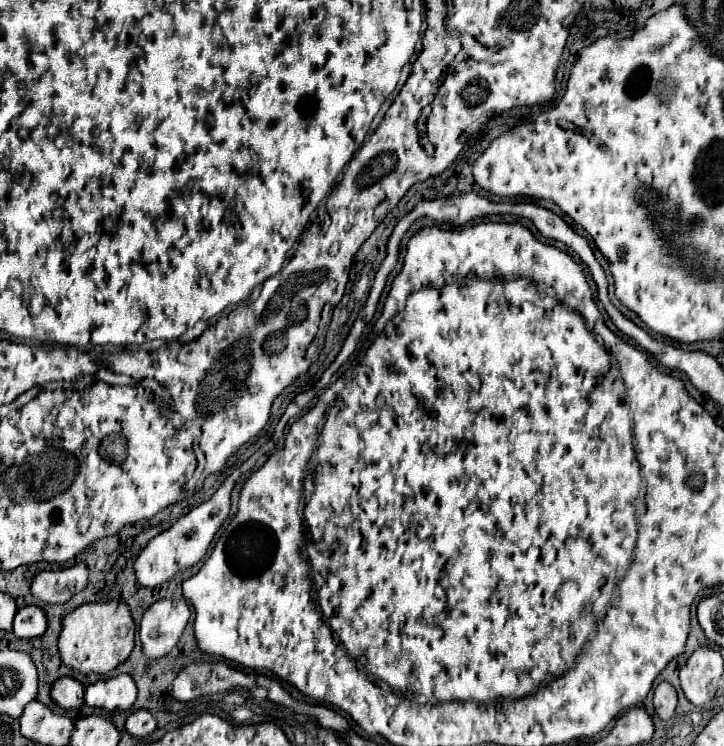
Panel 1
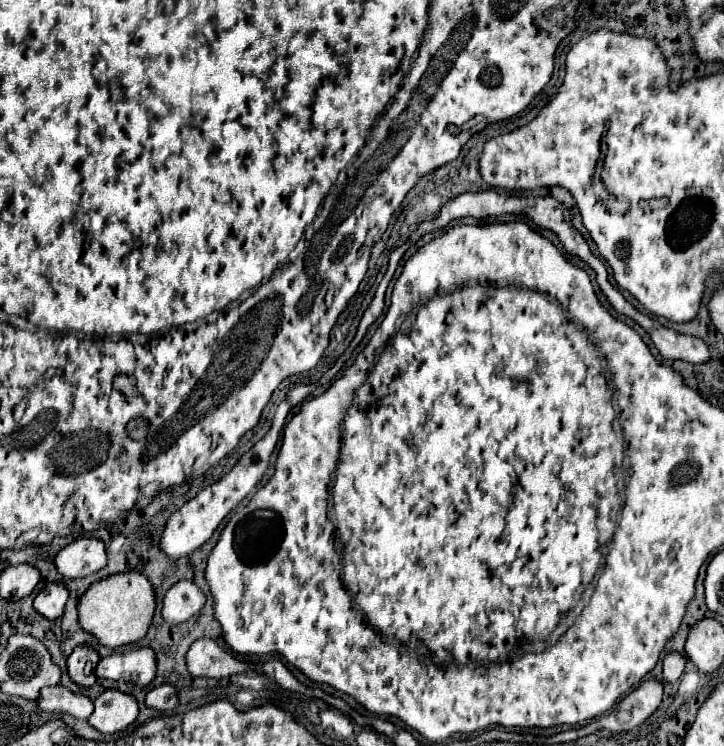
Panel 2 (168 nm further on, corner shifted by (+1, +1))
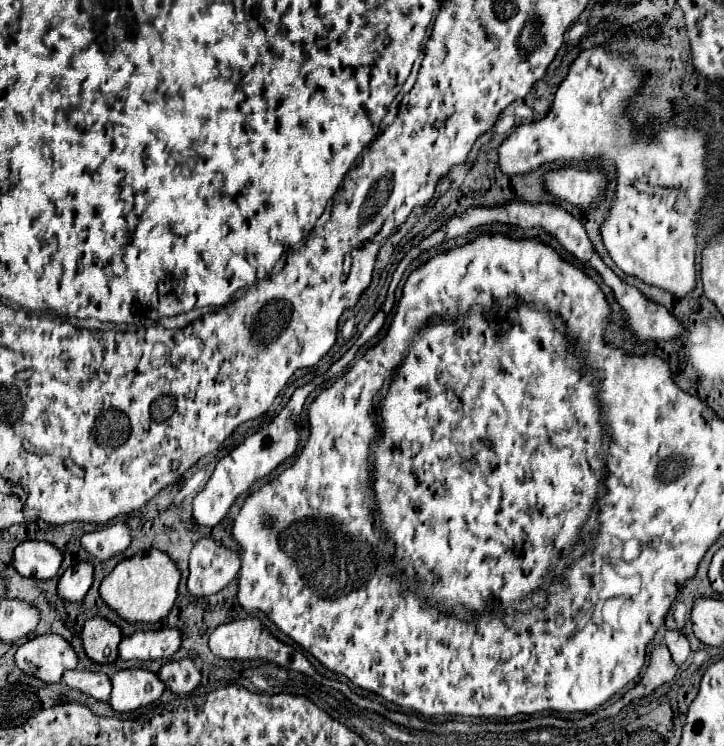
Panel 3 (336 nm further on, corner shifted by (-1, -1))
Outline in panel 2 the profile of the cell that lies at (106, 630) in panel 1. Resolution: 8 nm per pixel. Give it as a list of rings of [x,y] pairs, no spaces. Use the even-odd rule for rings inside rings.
[[[128,570],[94,582],[80,598],[78,618],[80,626],[92,632],[104,646],[118,648],[130,642],[138,642],[148,632],[154,618],[154,610],[156,610],[156,592],[152,582],[136,570]]]

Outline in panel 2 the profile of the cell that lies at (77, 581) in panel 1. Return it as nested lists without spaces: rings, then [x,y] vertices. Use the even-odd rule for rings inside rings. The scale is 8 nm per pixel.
[[[80,536],[56,556],[56,568],[64,580],[84,578],[98,572],[108,562],[106,544],[94,536]]]

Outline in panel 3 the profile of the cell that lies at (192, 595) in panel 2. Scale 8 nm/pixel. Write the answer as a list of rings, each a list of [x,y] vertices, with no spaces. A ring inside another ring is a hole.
[[[202,538],[190,554],[188,592],[194,598],[206,598],[226,588],[238,574],[240,562],[232,548],[224,548],[212,538]]]

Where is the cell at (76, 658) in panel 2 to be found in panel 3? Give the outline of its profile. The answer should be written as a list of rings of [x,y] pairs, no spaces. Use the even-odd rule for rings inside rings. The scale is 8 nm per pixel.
[[[92,618],[84,624],[82,632],[82,646],[86,656],[96,664],[112,664],[116,660],[116,650],[122,640],[118,626],[108,620]]]

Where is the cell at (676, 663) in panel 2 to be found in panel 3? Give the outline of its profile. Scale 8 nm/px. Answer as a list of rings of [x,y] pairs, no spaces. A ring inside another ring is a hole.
[[[670,630],[666,632],[666,638],[664,638],[670,654],[672,654],[672,660],[682,666],[686,662],[686,658],[690,656],[690,646],[688,646],[688,640],[678,632],[678,630]]]

